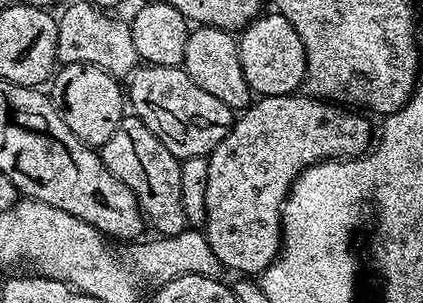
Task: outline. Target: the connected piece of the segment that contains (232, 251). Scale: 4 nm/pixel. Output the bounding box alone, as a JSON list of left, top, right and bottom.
[203,93,375,277]

